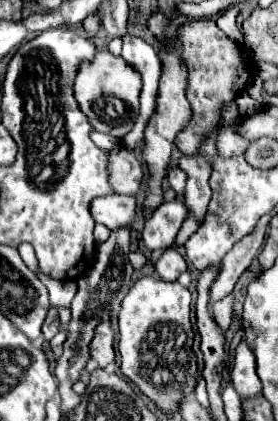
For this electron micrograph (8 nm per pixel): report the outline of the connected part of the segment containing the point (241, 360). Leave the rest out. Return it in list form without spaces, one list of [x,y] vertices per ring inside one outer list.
[[[246,341],[238,345],[236,349],[236,359],[234,359],[234,369],[230,373],[234,389],[240,397],[258,397],[262,395],[262,383],[256,375],[256,359],[252,351],[248,349]]]

